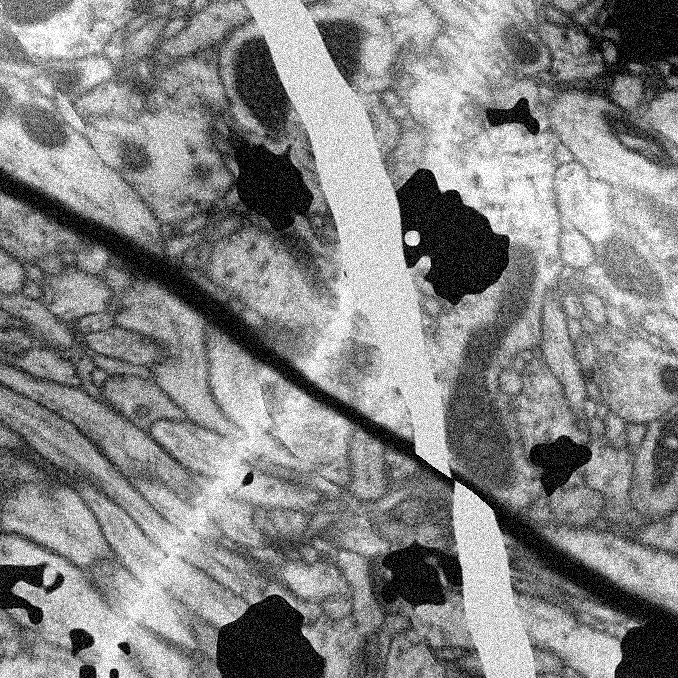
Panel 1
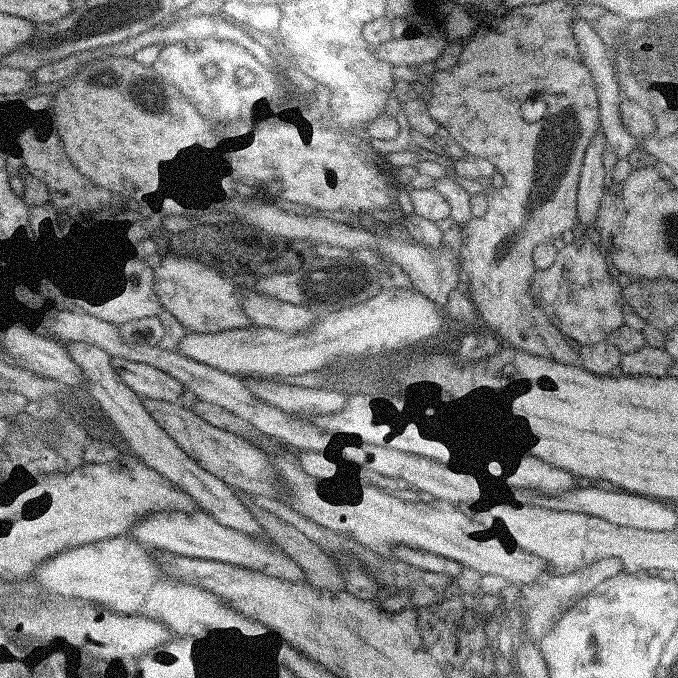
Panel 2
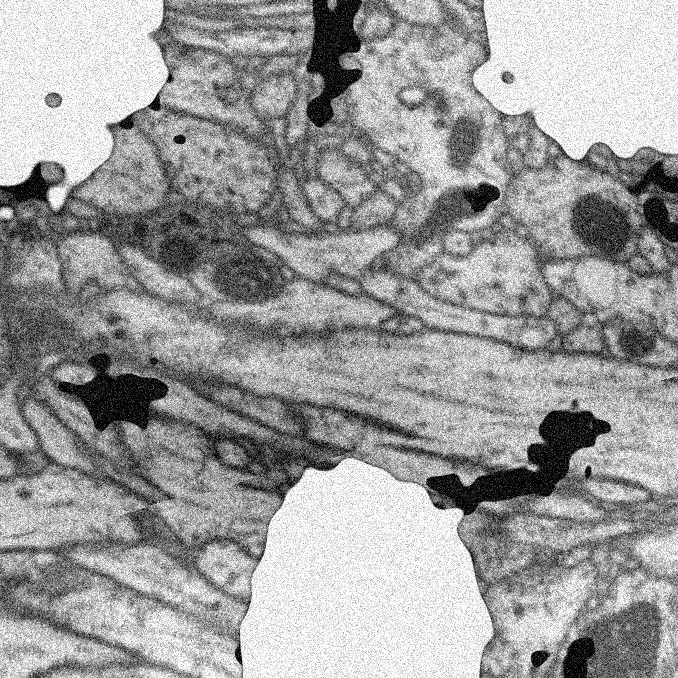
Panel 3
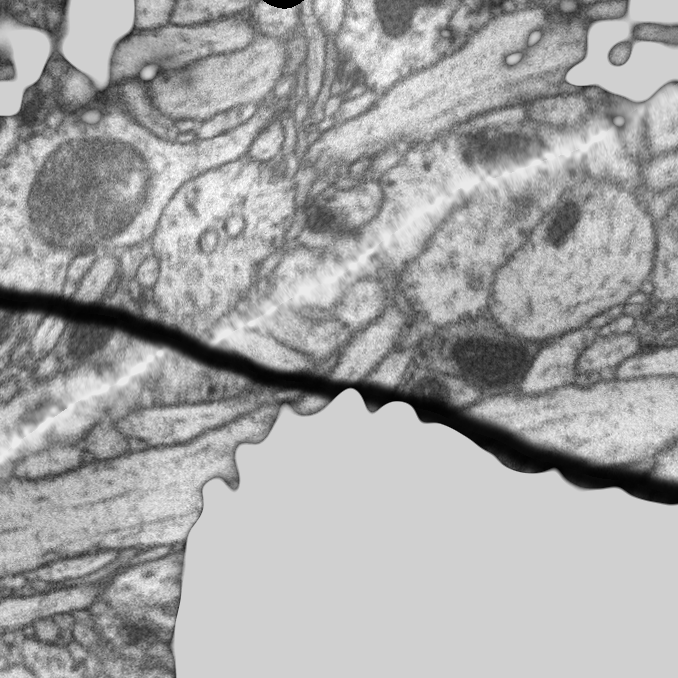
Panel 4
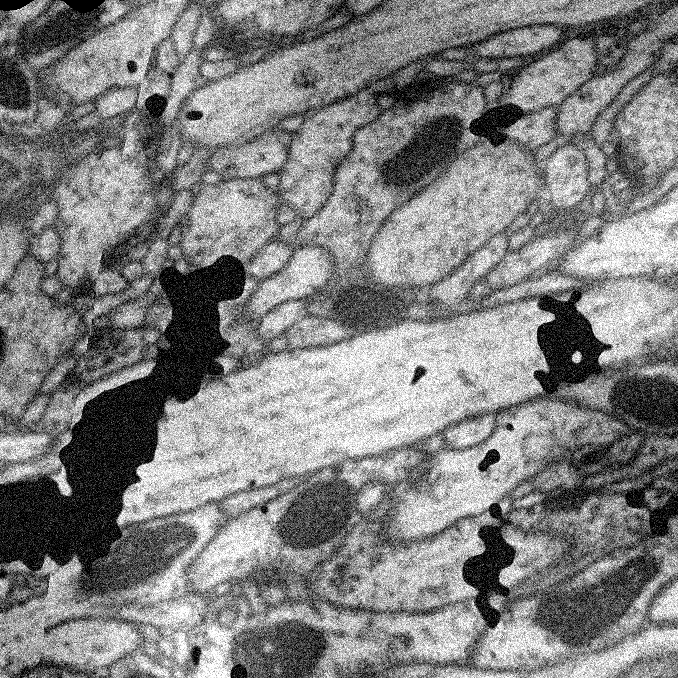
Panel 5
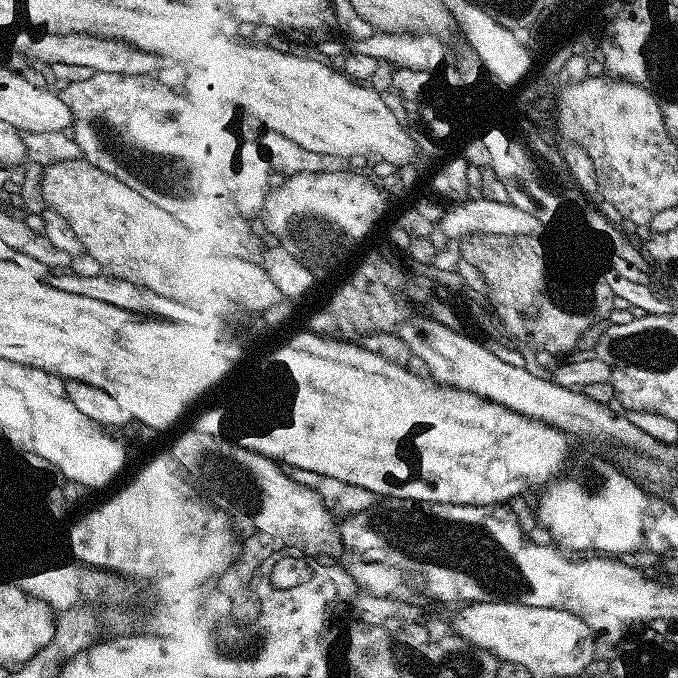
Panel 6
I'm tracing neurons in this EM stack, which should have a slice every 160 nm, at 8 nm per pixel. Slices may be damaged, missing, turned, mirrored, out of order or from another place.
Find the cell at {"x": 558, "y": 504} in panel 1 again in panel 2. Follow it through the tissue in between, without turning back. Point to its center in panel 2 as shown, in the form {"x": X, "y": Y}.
{"x": 654, "y": 362}

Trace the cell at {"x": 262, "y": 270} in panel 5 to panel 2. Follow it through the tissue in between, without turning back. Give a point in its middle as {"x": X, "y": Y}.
{"x": 428, "y": 204}

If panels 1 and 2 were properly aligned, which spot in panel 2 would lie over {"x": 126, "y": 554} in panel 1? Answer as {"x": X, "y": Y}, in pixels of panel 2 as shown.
{"x": 237, "y": 536}

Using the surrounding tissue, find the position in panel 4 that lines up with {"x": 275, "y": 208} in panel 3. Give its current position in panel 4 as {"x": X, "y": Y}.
{"x": 404, "y": 312}

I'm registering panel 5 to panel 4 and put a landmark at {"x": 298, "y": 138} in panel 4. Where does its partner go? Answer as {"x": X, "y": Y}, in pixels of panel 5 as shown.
{"x": 194, "y": 87}

